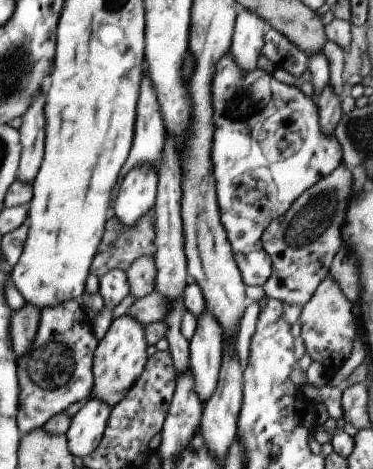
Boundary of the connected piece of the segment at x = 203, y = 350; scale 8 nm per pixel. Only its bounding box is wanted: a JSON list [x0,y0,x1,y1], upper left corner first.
[189,309,223,403]

